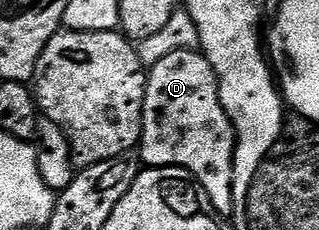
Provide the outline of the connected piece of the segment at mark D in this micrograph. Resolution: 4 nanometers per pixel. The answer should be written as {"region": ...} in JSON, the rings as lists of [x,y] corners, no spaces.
{"region":[[[180,50],[148,71],[141,117],[139,157],[146,167],[178,166],[191,172],[220,214],[233,213],[233,161],[237,132],[223,108],[217,73],[204,54]]]}

